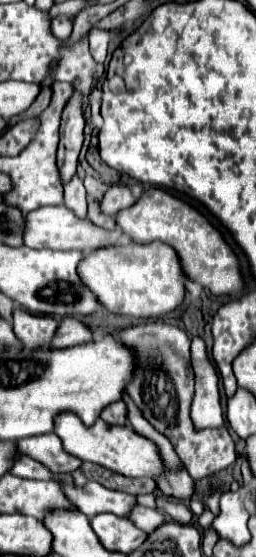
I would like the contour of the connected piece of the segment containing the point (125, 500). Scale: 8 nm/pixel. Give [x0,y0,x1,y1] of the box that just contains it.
[58,482,136,518]

